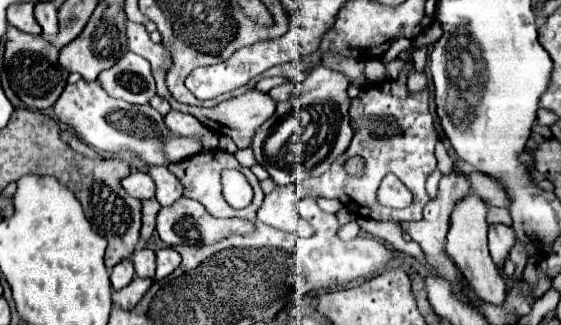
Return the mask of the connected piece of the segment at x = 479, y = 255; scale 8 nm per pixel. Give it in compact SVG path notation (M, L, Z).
M470 192L468 196L464 196L458 202L458 206L456 206L456 210L452 212L452 218L450 218L446 254L456 262L462 276L468 280L468 284L472 286L474 294L480 300L502 306L504 298L506 298L506 282L504 282L500 270L496 268L496 264L494 264L494 260L488 252L488 244L486 244L486 232L488 232L486 210L488 210L488 204L476 192Z

